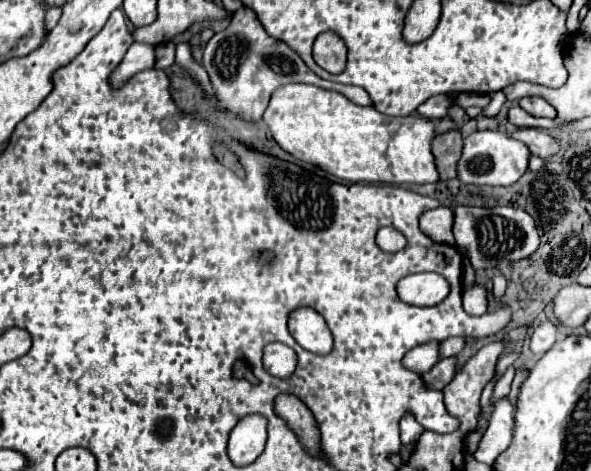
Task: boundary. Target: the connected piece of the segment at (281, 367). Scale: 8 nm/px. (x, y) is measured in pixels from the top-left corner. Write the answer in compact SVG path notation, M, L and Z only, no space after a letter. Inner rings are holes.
M270 343L264 349L264 367L270 375L290 377L296 369L296 353L282 343Z

